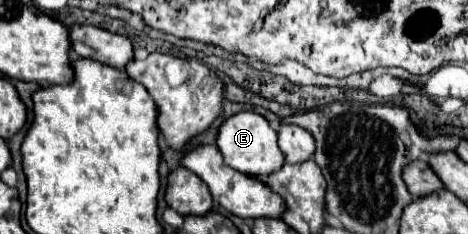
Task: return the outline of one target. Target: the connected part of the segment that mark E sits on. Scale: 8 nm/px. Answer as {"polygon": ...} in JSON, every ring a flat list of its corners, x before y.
{"polygon":[[253,111,237,113,223,121,217,135,217,147,223,153,223,159,229,167,237,169,239,173,253,175,261,181,267,179,273,171,279,171,285,165,285,155,277,145,277,131,269,125,269,121]]}

